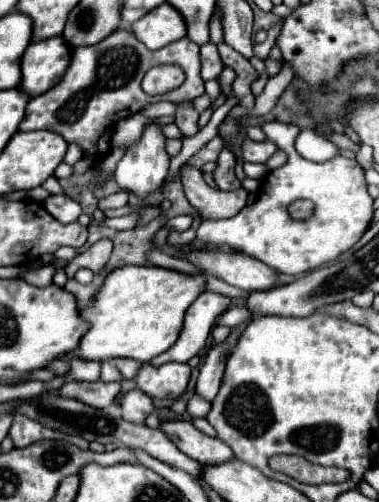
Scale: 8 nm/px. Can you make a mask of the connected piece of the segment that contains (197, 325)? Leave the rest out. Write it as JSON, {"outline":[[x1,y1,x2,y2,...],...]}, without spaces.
{"outline":[[213,291,201,293,195,299,195,303,187,309,185,325,177,343,171,349,167,349,163,355,155,357,151,365,161,365,169,361,187,363,191,357,199,355,207,347,207,339,215,319,227,309,227,305,229,305,229,297,225,295]]}

